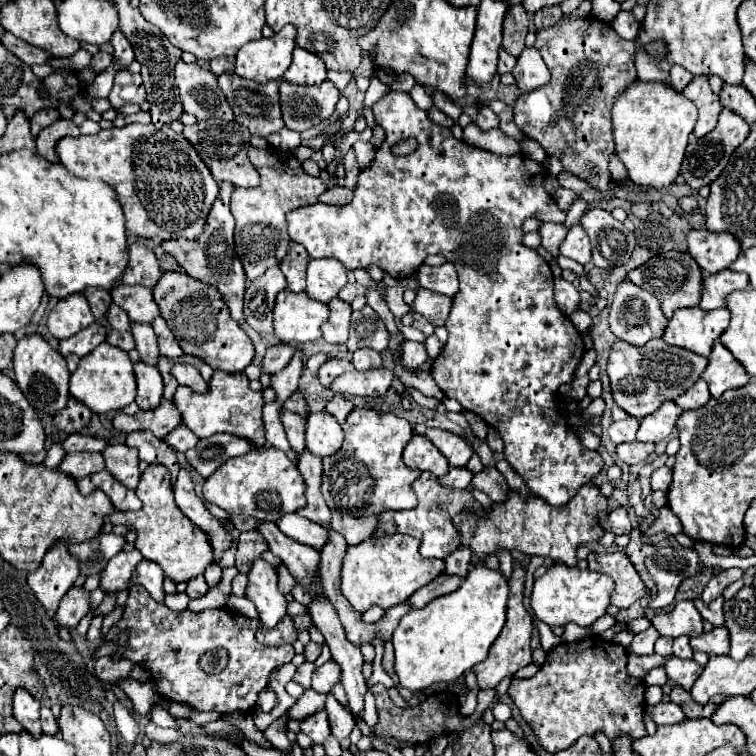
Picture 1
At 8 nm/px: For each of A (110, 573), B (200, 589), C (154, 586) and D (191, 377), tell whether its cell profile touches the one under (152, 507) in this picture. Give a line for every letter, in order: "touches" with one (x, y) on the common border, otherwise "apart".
A: touches (139, 551)
B: touches (194, 577)
C: touches (156, 564)
D: apart

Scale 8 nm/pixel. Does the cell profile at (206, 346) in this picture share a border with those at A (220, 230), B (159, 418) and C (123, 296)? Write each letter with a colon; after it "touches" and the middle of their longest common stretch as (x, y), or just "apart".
A: touches (215, 289)
B: apart
C: touches (155, 301)

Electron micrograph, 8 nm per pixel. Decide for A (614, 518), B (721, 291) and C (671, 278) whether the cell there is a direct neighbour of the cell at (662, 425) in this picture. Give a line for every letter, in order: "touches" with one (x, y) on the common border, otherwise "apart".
A: apart
B: apart
C: apart

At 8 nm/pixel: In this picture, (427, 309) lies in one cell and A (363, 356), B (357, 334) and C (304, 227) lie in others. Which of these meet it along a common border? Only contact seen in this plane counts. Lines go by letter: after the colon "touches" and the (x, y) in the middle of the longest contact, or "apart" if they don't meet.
A: apart
B: apart
C: touches (449, 312)

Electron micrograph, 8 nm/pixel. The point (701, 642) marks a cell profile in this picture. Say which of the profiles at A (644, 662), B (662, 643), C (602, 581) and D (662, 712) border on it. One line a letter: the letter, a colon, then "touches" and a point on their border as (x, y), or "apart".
A: apart
B: apart
C: apart
D: apart

